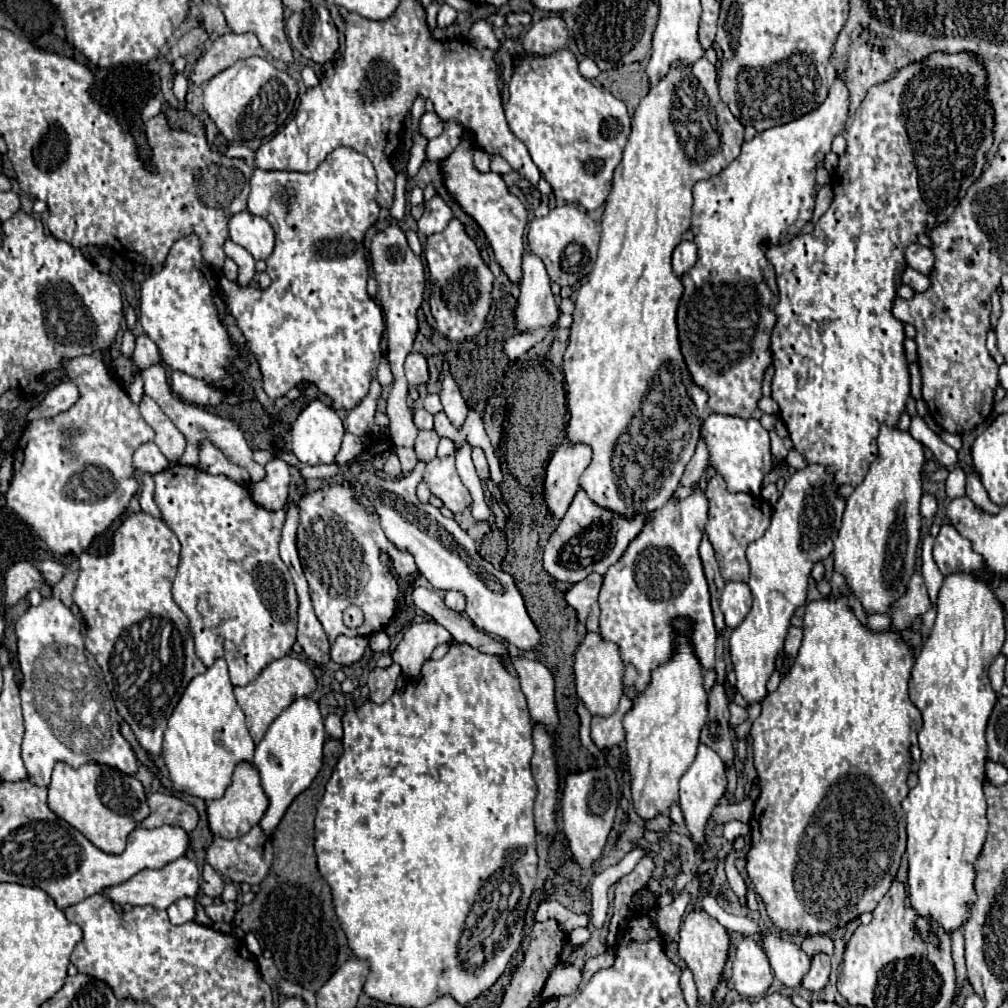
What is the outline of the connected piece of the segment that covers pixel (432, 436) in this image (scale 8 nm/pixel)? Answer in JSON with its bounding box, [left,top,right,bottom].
[416,430,440,462]

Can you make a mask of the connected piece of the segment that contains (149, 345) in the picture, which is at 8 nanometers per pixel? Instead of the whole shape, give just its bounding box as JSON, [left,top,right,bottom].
[132,334,160,368]

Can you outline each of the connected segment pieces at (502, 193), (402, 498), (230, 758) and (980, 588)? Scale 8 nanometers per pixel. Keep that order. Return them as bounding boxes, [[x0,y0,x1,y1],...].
[[442,140,528,284],[360,472,540,650],[162,658,254,802],[902,572,1004,942]]

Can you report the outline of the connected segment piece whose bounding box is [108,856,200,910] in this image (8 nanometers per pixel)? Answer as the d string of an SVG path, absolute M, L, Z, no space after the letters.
M178 858L172 864L164 866L162 870L142 870L128 884L120 884L116 888L108 890L108 898L118 904L130 904L130 906L154 906L154 908L168 908L180 898L196 898L200 888L200 870L190 858Z

